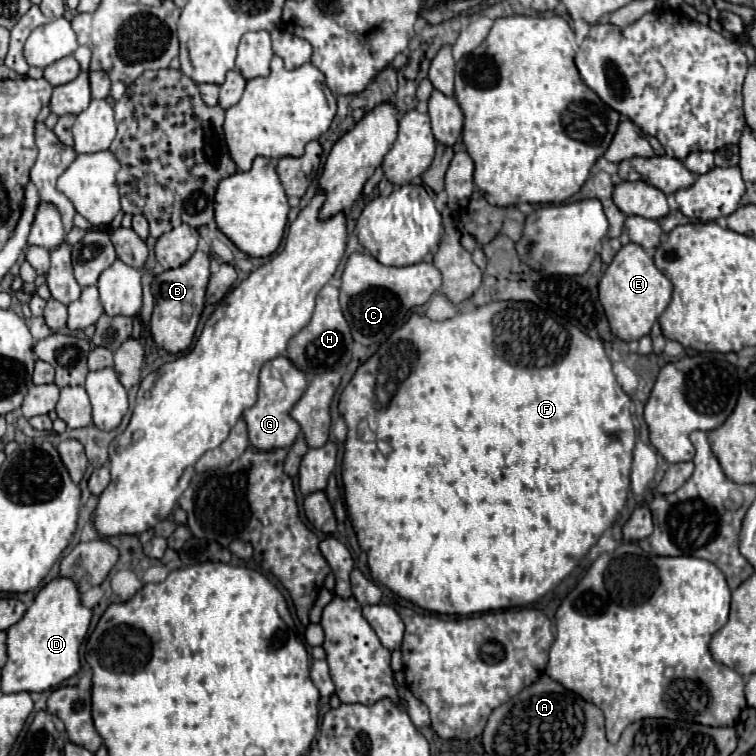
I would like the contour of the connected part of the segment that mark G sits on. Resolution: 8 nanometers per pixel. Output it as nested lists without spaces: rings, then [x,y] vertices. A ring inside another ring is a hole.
[[[274,357],[272,361],[264,363],[264,367],[260,371],[258,401],[254,407],[246,409],[242,415],[248,425],[250,443],[256,449],[268,451],[268,449],[276,449],[276,447],[290,447],[296,441],[296,437],[300,433],[300,425],[292,419],[290,411],[300,401],[306,387],[308,387],[306,373],[300,367],[296,367],[288,357]]]

